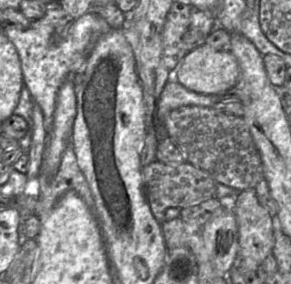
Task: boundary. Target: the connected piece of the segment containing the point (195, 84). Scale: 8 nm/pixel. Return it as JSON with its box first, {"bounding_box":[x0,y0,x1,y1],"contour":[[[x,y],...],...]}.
{"bounding_box":[173,44,239,94],"contour":[[[203,44],[186,54],[173,77],[190,91],[219,94],[236,85],[239,65],[230,51],[217,51]]]}

